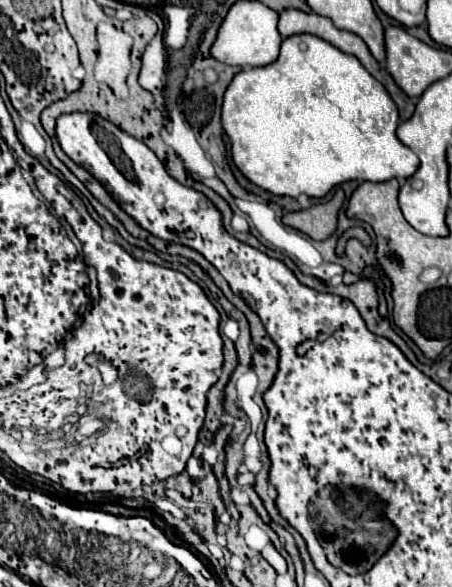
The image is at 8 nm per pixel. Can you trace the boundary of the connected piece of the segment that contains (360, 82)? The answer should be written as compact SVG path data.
M294 34L294 36L284 38L282 46L280 46L280 54L278 54L278 58L272 64L260 66L260 68L244 68L232 78L230 86L224 92L222 126L224 126L224 132L230 138L230 144L232 144L230 152L232 152L232 160L236 164L236 168L250 182L254 182L256 186L260 186L260 188L264 188L264 190L268 190L272 194L278 194L278 196L298 198L300 194L306 194L310 198L324 198L334 186L338 186L342 182L348 182L348 180L384 182L384 180L390 180L390 178L410 178L416 172L418 164L420 164L418 156L396 138L398 108L396 108L394 100L388 96L386 88L376 78L372 78L372 74L358 62L358 58L354 58L350 54L344 54L342 50L334 48L332 44L328 44L326 40L322 40L318 36L310 36L310 34Z

